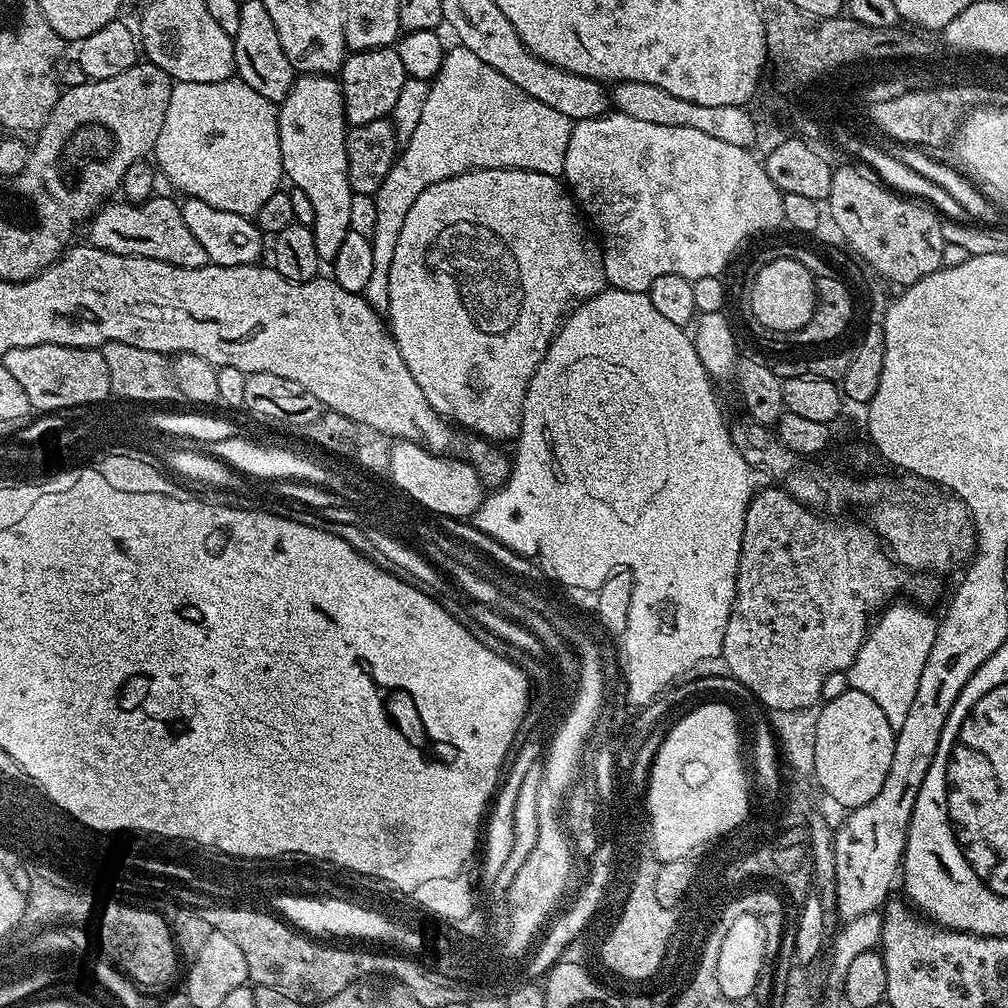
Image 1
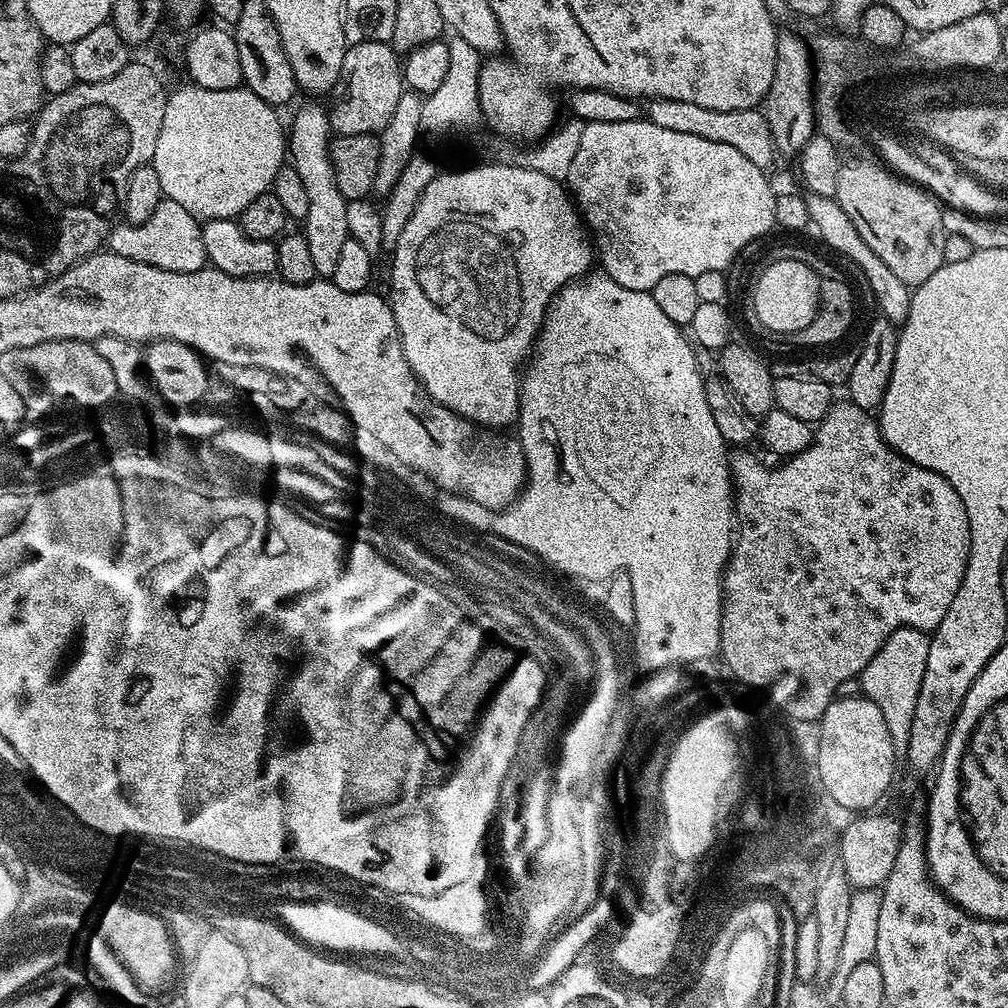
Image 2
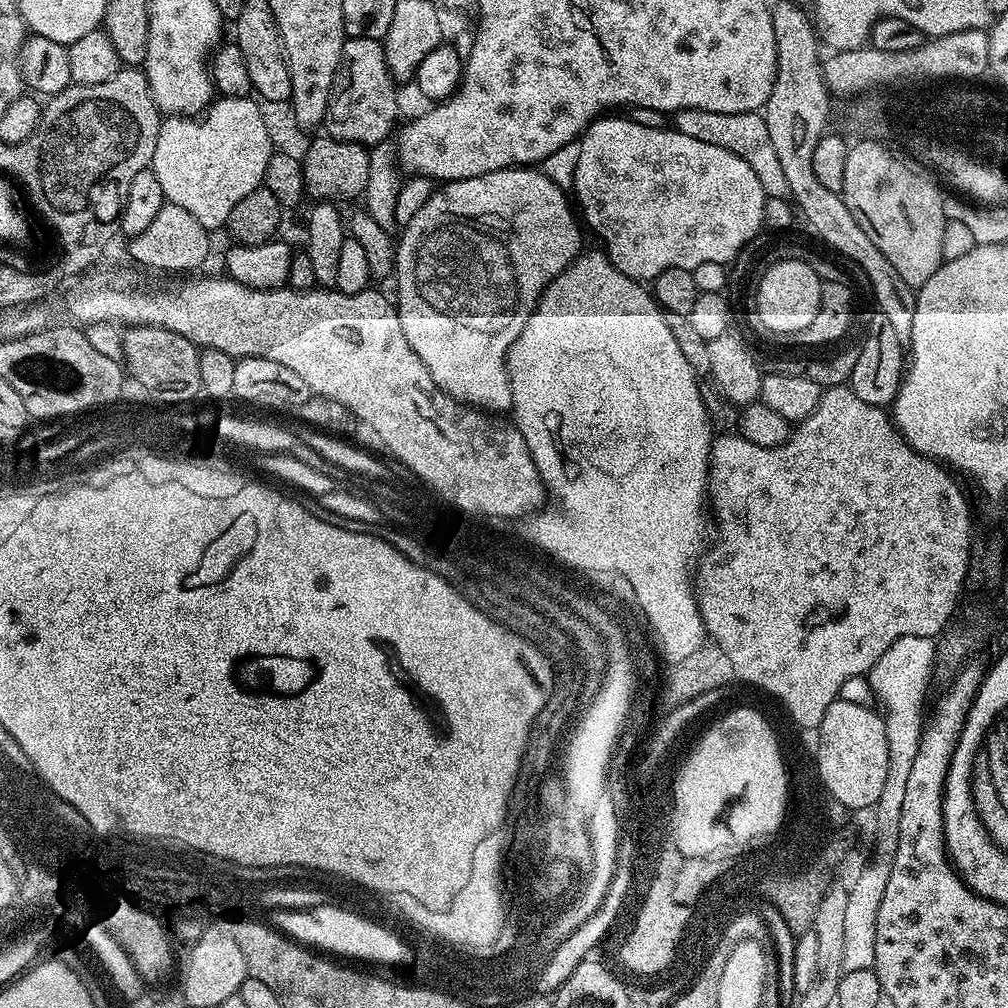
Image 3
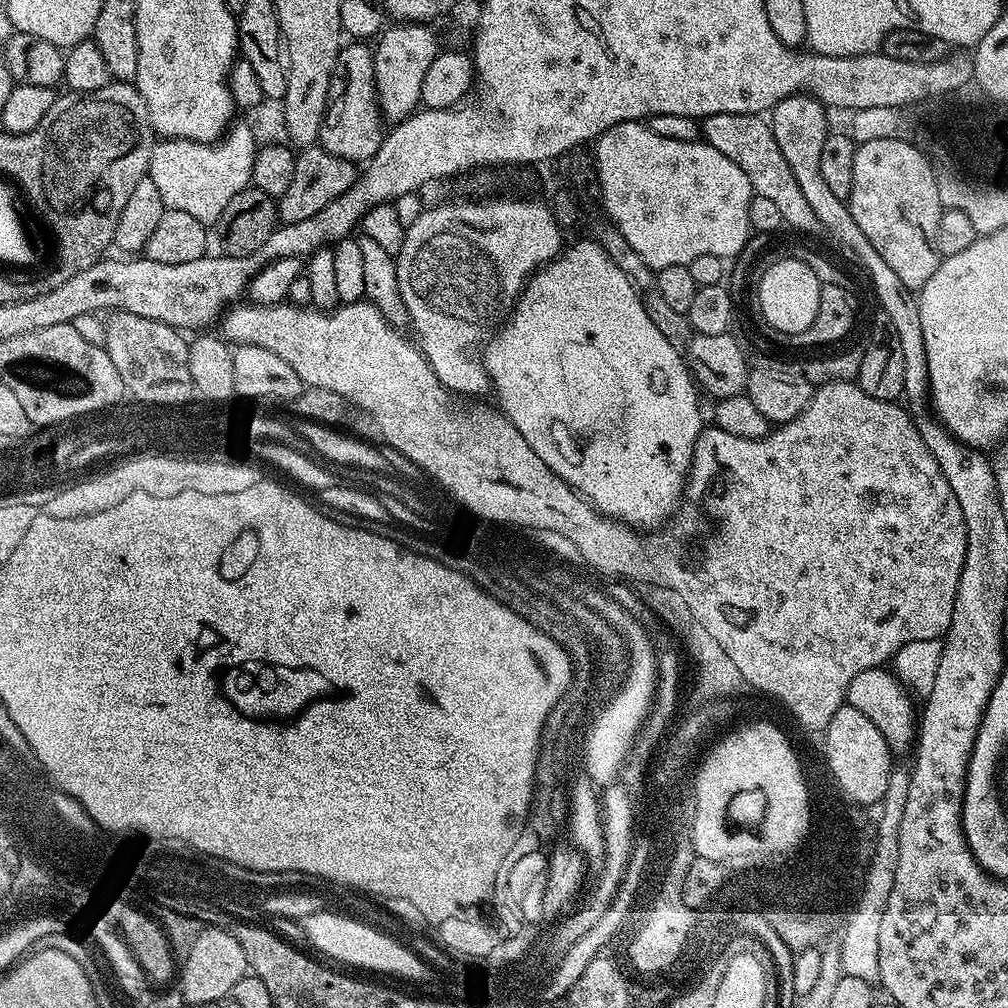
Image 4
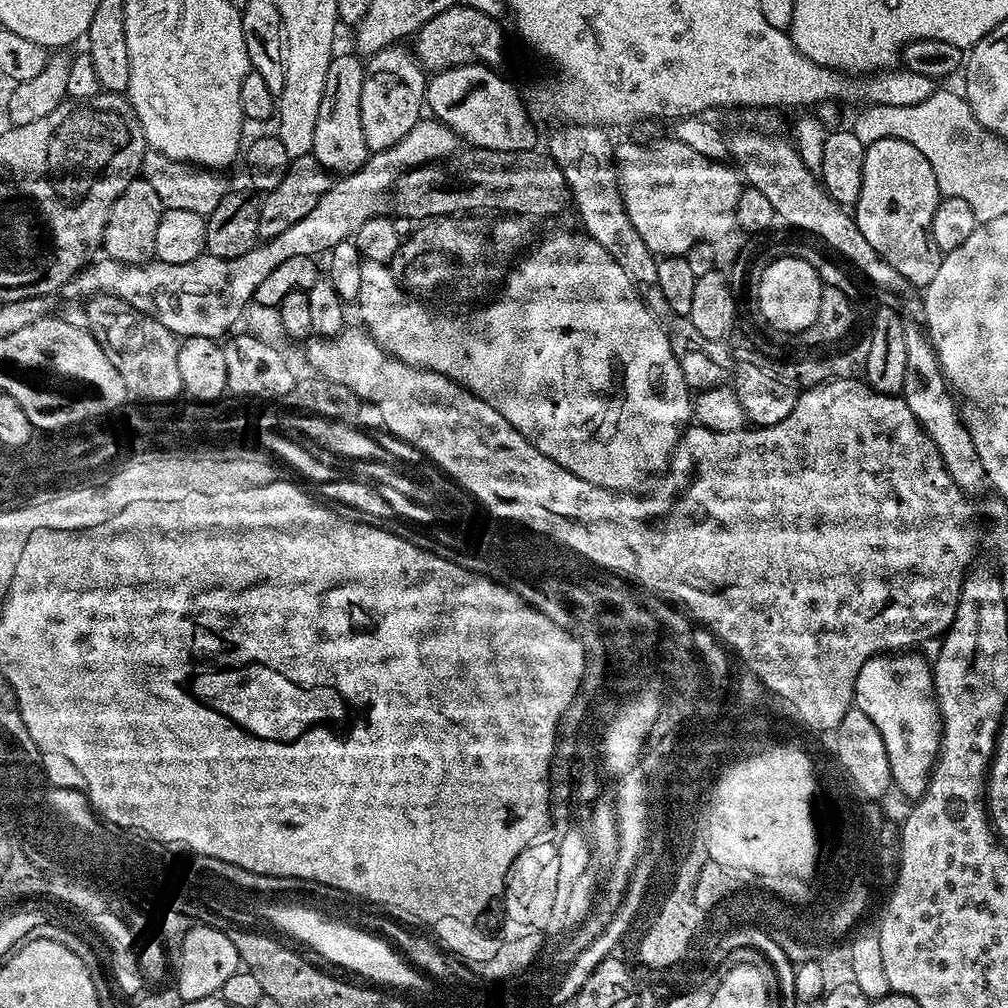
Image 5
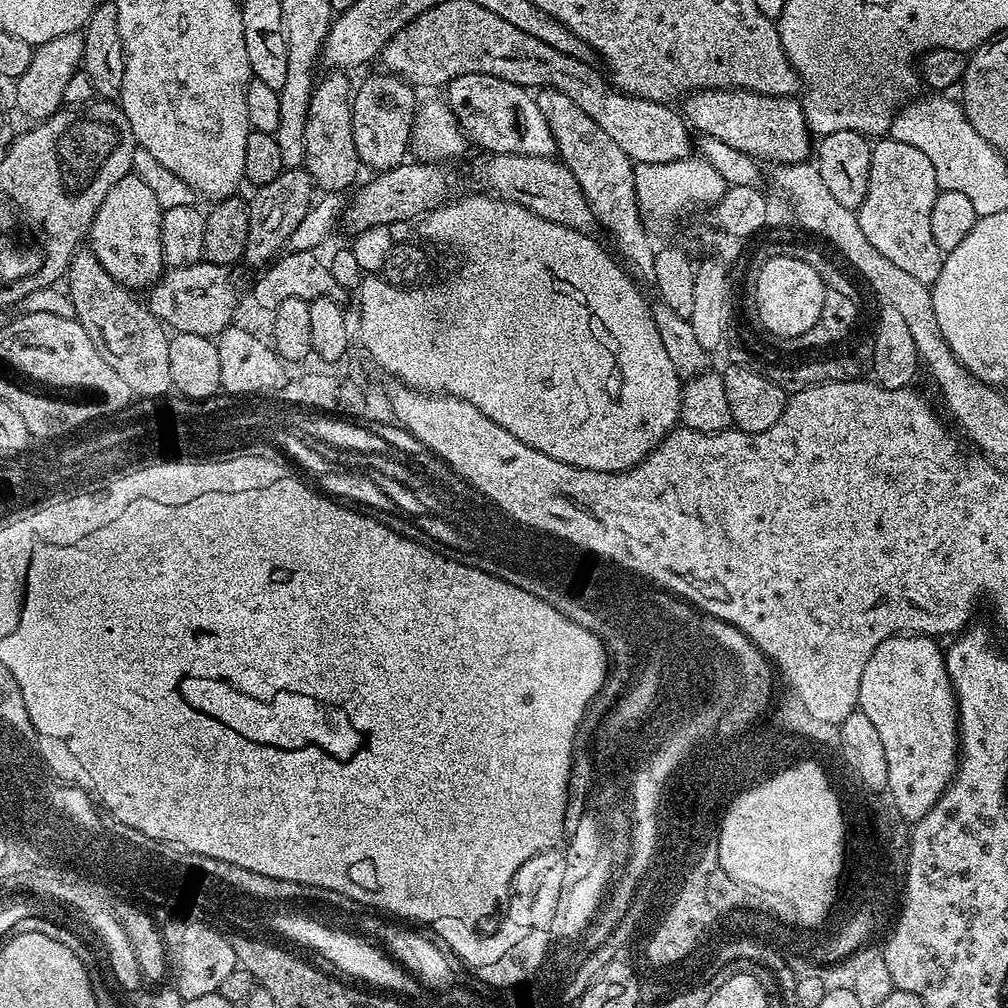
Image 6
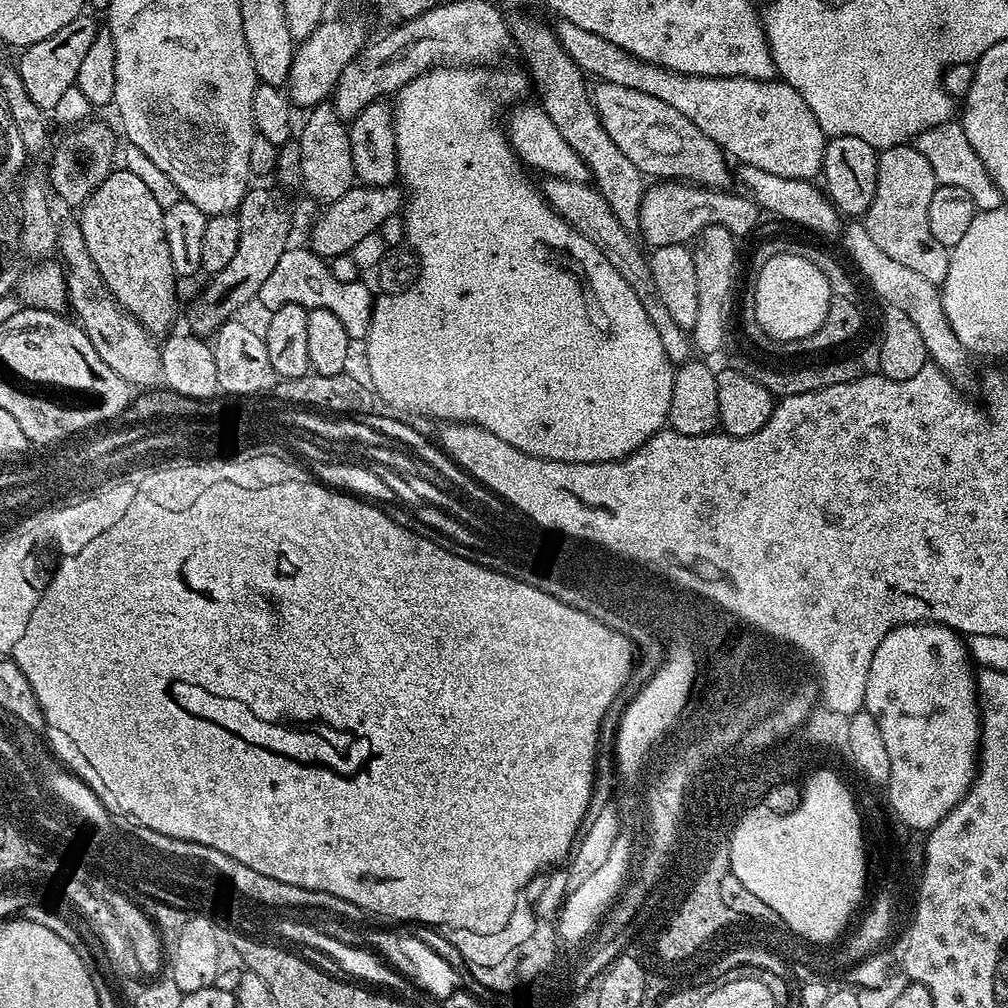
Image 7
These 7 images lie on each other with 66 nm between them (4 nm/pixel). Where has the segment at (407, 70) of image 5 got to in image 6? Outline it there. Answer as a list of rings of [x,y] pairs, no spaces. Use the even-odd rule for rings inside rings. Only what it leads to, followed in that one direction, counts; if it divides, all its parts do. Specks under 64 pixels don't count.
[[[381,75],[366,77],[351,97],[354,150],[358,150],[361,165],[365,169],[373,168],[371,171],[376,174],[405,163],[404,155],[410,152],[412,118],[418,107],[411,84],[397,75]]]

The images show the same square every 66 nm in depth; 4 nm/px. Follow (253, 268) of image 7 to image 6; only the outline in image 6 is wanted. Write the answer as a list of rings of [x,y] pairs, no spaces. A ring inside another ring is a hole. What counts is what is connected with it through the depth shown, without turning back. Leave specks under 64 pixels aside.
[[[285,168],[274,182],[266,182],[255,189],[248,200],[250,210],[250,234],[246,234],[246,250],[243,263],[267,265],[285,251],[290,234],[298,230],[298,222],[306,218],[314,203],[314,185],[310,174],[303,168]]]

